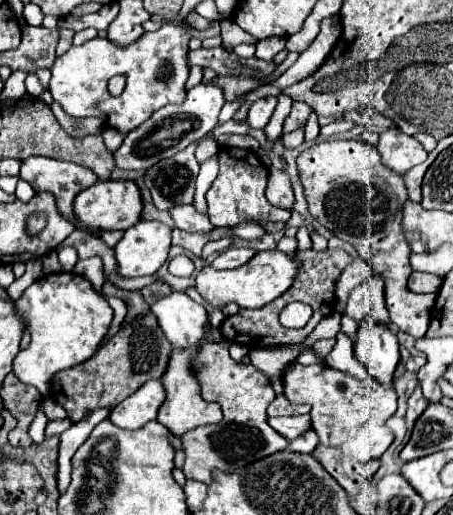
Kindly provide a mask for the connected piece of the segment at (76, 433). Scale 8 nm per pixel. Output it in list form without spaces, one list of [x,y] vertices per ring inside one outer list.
[[[95,409],[85,419],[81,419],[79,423],[73,423],[71,429],[61,433],[59,459],[57,459],[57,465],[59,465],[59,471],[57,471],[57,489],[59,489],[61,495],[63,495],[63,491],[67,491],[69,481],[71,481],[71,457],[75,455],[79,445],[83,445],[87,441],[89,433],[95,429],[95,425],[109,417],[109,411],[111,409]]]

